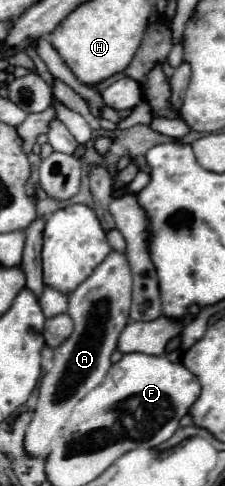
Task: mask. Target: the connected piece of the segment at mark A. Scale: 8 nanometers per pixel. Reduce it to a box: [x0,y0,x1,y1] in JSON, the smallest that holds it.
[25,252,133,456]

